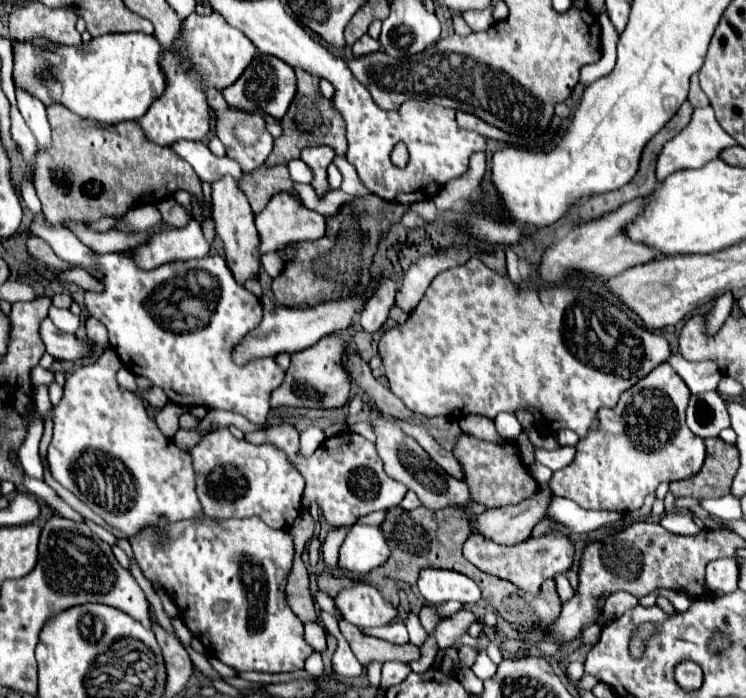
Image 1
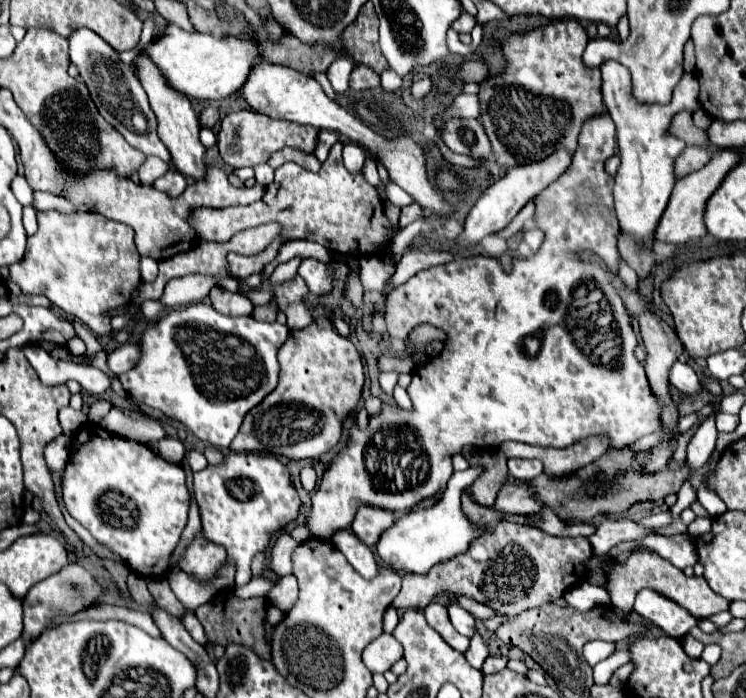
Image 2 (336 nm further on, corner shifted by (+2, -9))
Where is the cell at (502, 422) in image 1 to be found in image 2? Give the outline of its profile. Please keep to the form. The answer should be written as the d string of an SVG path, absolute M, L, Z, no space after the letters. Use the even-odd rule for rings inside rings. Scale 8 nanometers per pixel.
M396 385L393 391L393 397L397 405L399 405L400 407L406 410L412 409L412 403L410 401L410 398L409 398L409 395L407 394L406 389L399 387L399 385Z

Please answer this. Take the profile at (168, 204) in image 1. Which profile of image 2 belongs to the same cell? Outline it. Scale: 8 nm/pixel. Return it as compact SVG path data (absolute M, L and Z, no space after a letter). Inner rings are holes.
M337 141L325 163L321 165L319 173L311 173L295 163L285 163L279 169L275 169L275 181L267 187L263 199L259 199L253 205L247 207L227 207L227 209L211 209L211 207L199 207L189 213L189 225L195 229L197 241L215 241L215 243L227 243L235 233L257 227L261 223L279 221L283 223L285 231L279 239L275 239L263 253L257 255L239 255L239 253L227 253L227 267L229 275L243 281L253 273L259 273L267 263L271 263L279 247L287 241L295 239L307 239L323 245L329 253L339 255L369 255L373 253L373 247L385 241L389 221L383 213L383 203L375 191L373 185L369 185L363 175L351 175L341 163L341 143Z

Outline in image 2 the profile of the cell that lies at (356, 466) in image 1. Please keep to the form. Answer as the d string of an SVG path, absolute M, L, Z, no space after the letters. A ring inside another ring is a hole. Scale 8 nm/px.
M361 505L355 521L351 525L351 531L365 543L365 545L375 545L379 535L391 527L395 521L395 515L389 509L375 509L371 505Z

